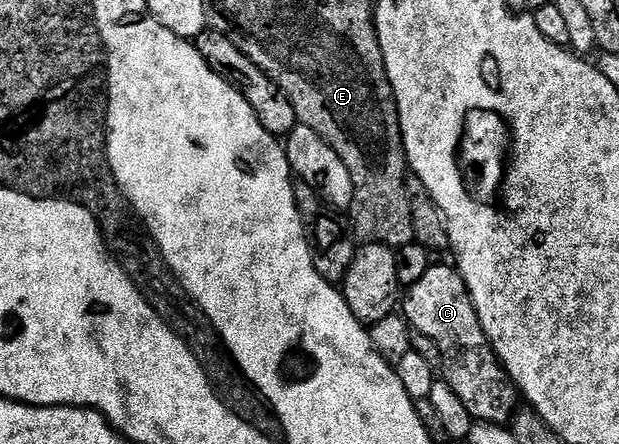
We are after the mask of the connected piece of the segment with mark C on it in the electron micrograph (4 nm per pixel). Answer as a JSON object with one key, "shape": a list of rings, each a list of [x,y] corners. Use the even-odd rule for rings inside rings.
{"shape":[[[431,264],[428,272],[424,272],[424,276],[420,276],[420,280],[416,280],[416,284],[412,284],[405,291],[400,302],[400,310],[409,320],[410,328],[414,333],[436,340],[436,348],[440,348],[442,357],[441,377],[450,385],[452,392],[456,392],[456,396],[460,396],[460,401],[464,403],[464,408],[468,408],[475,423],[491,426],[509,423],[520,406],[518,388],[502,367],[502,362],[496,356],[496,352],[490,347],[488,336],[480,324],[480,316],[472,304],[472,296],[468,292],[464,280],[458,275],[457,269],[453,265]]]}

